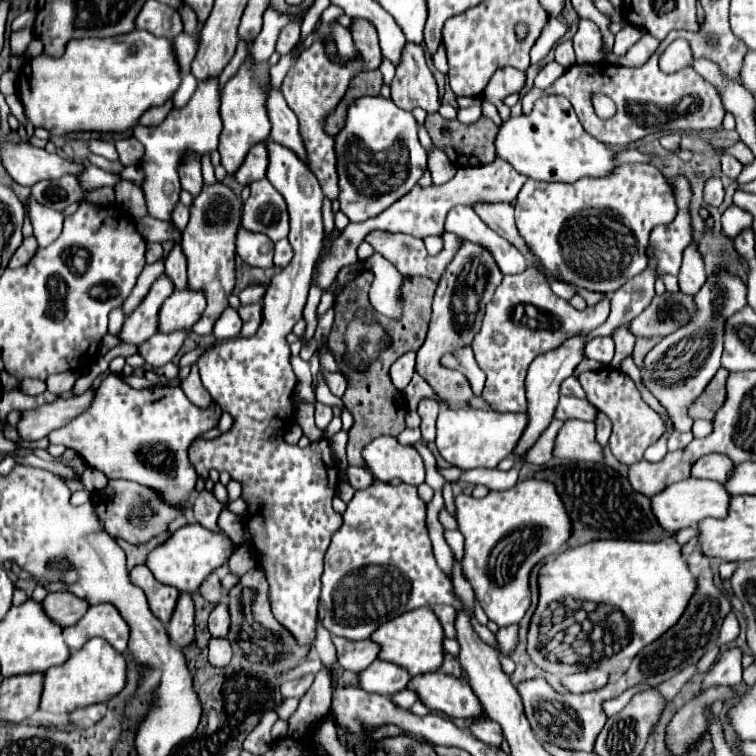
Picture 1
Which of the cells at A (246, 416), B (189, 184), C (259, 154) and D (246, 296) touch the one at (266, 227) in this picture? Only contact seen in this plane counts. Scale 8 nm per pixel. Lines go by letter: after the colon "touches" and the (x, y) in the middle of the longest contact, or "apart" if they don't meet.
A: touches (284, 201)
B: apart
C: touches (256, 180)
D: apart

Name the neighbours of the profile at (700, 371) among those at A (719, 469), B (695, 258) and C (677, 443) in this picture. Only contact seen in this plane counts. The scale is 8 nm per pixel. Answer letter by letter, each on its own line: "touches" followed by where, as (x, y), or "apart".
A: apart
B: touches (700, 288)
C: touches (682, 431)

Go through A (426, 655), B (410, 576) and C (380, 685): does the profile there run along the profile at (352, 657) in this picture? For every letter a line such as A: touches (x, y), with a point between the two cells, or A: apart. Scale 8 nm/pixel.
A: touches (377, 646)
B: touches (349, 639)
C: touches (367, 665)

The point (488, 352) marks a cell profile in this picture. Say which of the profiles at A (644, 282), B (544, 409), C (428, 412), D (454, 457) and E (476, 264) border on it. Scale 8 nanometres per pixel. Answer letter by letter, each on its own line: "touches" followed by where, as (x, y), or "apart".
A: touches (606, 318)
B: touches (538, 356)
C: apart
D: touches (507, 411)
E: touches (485, 309)

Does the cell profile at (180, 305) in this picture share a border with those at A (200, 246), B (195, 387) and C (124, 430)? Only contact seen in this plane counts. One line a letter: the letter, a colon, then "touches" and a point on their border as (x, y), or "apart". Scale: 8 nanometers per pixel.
A: touches (205, 304)
B: apart
C: apart

